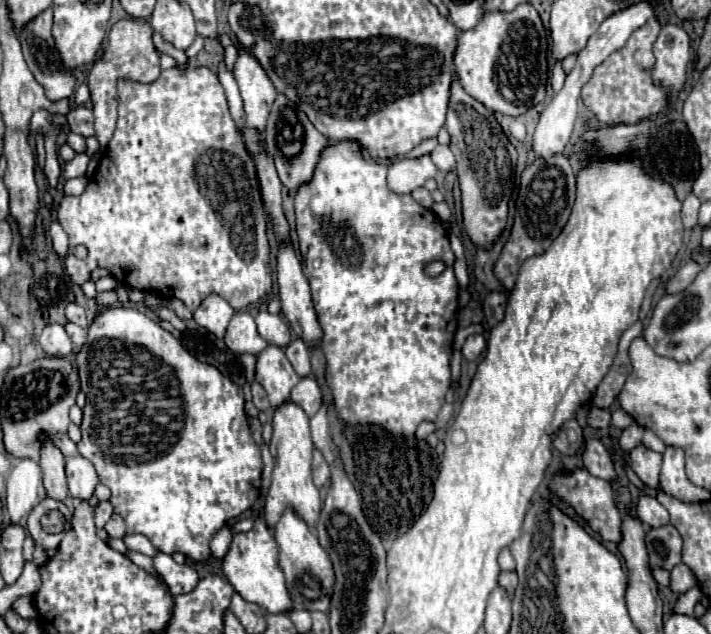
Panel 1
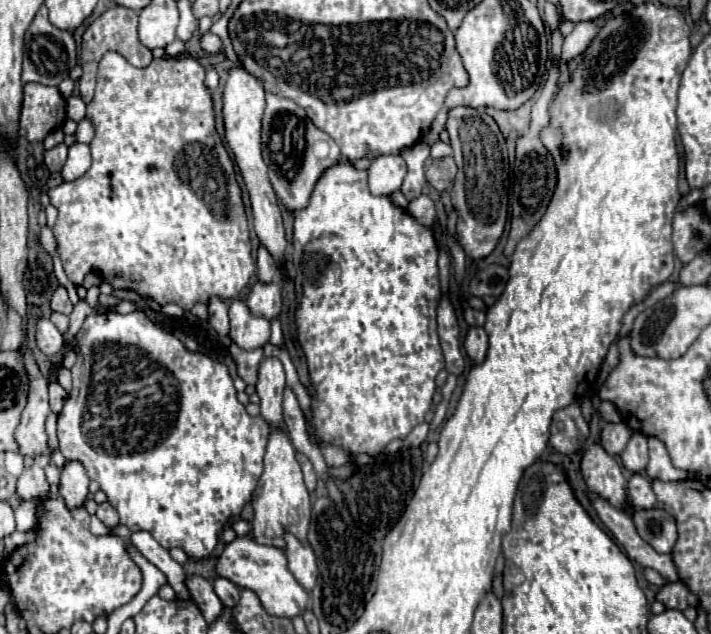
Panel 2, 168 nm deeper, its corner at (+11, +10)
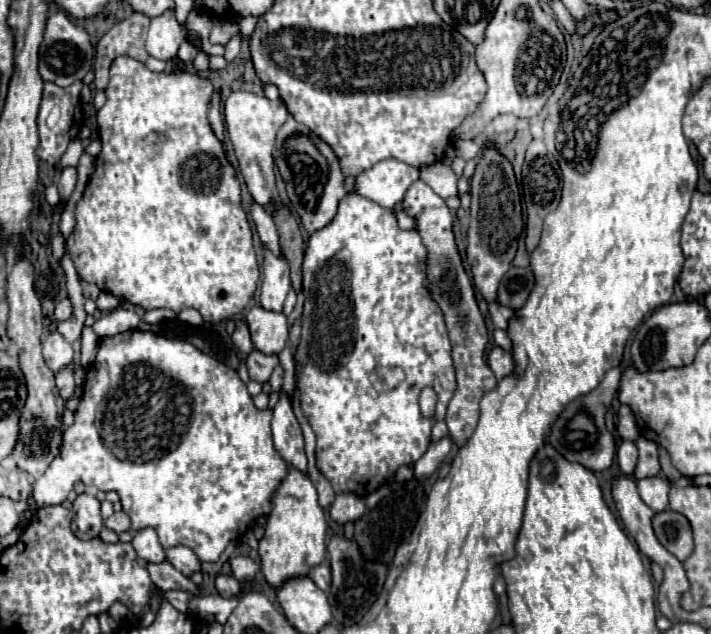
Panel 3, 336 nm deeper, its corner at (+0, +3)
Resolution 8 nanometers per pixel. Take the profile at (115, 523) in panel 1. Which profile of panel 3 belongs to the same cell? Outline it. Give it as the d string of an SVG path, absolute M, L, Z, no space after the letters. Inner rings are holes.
M115 512L111 518L105 520L105 526L111 528L111 530L115 530L117 534L121 534L121 532L125 532L125 530L131 528L131 520L129 520L129 516L125 512Z

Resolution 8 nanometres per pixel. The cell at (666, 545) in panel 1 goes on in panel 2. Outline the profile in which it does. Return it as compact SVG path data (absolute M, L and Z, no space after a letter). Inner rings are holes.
M638 509L634 511L634 525L638 535L658 553L672 553L678 537L672 515L662 509Z

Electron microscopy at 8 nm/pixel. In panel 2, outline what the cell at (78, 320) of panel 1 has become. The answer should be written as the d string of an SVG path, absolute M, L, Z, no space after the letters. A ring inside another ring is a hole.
M58 287L52 295L52 311L58 311L58 313L64 313L64 315L70 315L72 313L72 301L68 299L68 293L64 287Z

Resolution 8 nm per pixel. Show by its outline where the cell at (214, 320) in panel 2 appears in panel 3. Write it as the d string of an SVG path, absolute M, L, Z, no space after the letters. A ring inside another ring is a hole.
M237 320L235 322L235 332L233 332L233 344L239 348L241 354L249 354L255 350L251 336L247 332L247 322L245 320Z

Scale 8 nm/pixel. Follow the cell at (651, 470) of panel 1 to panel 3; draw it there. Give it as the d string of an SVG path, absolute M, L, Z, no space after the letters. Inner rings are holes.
M639 438L637 440L637 448L639 448L639 462L635 468L635 478L649 478L649 476L657 476L659 474L659 456L657 456L657 444L647 440L647 438Z

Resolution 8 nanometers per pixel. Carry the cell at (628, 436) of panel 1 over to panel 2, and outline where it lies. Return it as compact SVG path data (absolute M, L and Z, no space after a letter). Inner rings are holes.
M606 423L606 427L602 429L602 435L600 435L600 443L610 455L618 455L618 453L622 453L622 449L626 447L630 437L632 437L632 429L628 425Z

